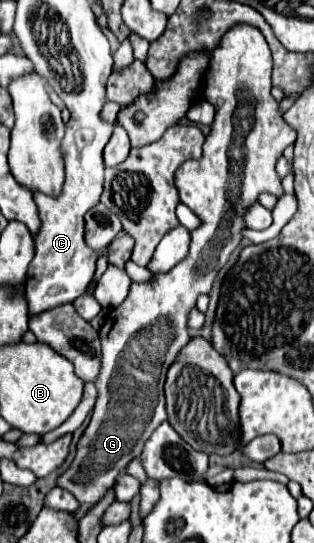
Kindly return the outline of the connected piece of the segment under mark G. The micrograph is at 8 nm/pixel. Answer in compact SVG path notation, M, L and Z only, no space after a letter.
M238 23L227 29L227 33L221 37L219 45L213 51L209 71L205 75L203 97L215 107L215 119L203 145L203 157L197 161L185 161L175 175L179 199L201 219L201 227L191 231L189 255L171 271L155 273L149 283L133 283L127 299L113 309L115 317L111 315L99 331L103 345L103 361L99 379L95 383L99 391L97 405L93 409L91 423L77 445L75 461L59 477L57 483L59 487L75 493L77 501L81 503L79 511L75 513L77 519L81 519L83 513L87 513L87 509L91 509L107 493L107 489L113 487L115 479L127 469L129 461L141 455L141 449L151 437L151 433L163 421L167 421L163 393L167 369L171 367L183 345L191 341L191 335L187 331L187 319L197 303L197 297L211 293L217 273L225 267L231 253L243 241L241 231L247 229L247 225L243 225L243 213L247 213L247 209L257 203L257 197L261 193L273 193L277 197L283 195L283 185L281 177L275 171L275 163L283 155L285 147L295 143L297 135L295 129L291 129L283 121L279 101L275 101L271 95L271 67L273 59L265 37L257 27L247 23Z

